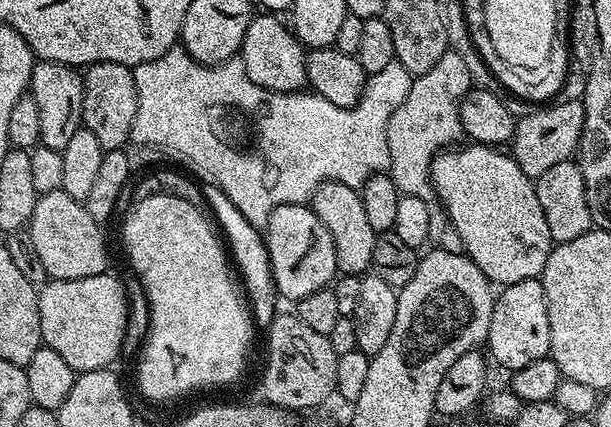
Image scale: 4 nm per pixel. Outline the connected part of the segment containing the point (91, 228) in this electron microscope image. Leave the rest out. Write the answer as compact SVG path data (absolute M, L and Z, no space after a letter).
M64 190L46 192L37 197L34 212L27 224L34 252L42 260L42 268L49 279L82 280L82 276L98 276L109 269L108 246L104 243L101 223L90 216L84 203L74 200Z

